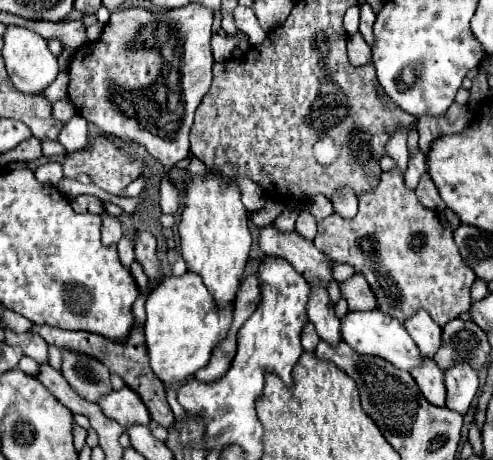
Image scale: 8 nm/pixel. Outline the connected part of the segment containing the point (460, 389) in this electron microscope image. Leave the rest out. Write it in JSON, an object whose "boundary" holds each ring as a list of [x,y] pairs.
{"boundary":[[[456,364],[444,372],[446,382],[446,407],[458,414],[466,414],[472,398],[476,396],[476,372],[468,364]]]}

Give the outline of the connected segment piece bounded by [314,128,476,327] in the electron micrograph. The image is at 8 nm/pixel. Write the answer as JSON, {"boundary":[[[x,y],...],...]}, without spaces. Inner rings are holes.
{"boundary":[[[404,128],[392,132],[386,144],[386,154],[394,158],[396,168],[382,172],[378,186],[358,196],[360,208],[352,220],[344,220],[334,212],[318,222],[314,244],[332,262],[350,264],[368,280],[380,312],[404,322],[408,316],[414,316],[420,308],[424,308],[434,322],[443,327],[448,320],[458,318],[470,308],[470,286],[474,284],[476,274],[468,268],[468,264],[464,264],[452,230],[440,222],[434,210],[420,204],[414,190],[406,188],[406,142],[408,132]]]}

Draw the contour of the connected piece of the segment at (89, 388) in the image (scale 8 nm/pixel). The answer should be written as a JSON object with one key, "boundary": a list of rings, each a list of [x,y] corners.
{"boundary":[[[62,350],[62,374],[74,392],[88,402],[96,402],[106,392],[112,392],[110,370],[92,356]]]}

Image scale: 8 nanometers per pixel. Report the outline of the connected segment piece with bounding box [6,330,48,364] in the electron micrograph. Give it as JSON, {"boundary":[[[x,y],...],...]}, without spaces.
{"boundary":[[[6,330],[6,344],[10,346],[22,346],[22,352],[30,358],[34,358],[36,362],[46,362],[48,358],[48,344],[44,342],[42,336],[36,336],[34,332],[22,332],[16,334],[12,330]]]}

